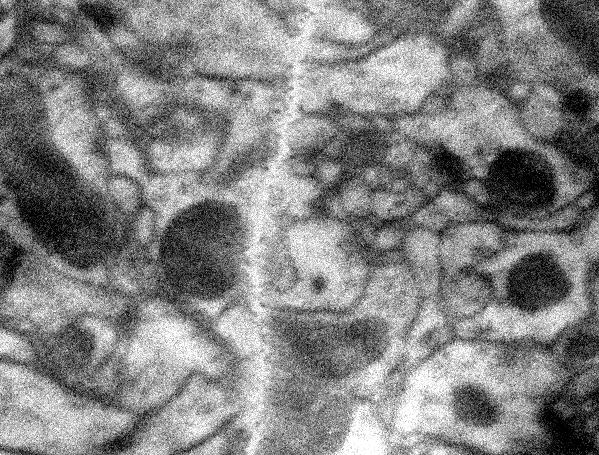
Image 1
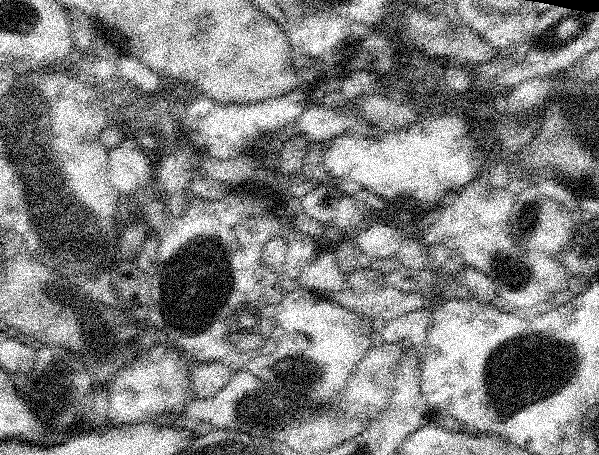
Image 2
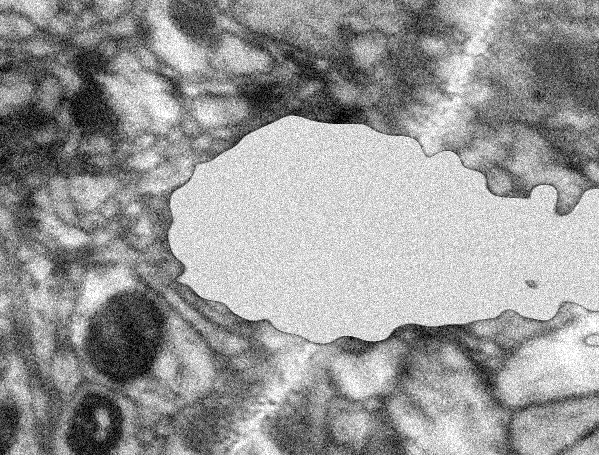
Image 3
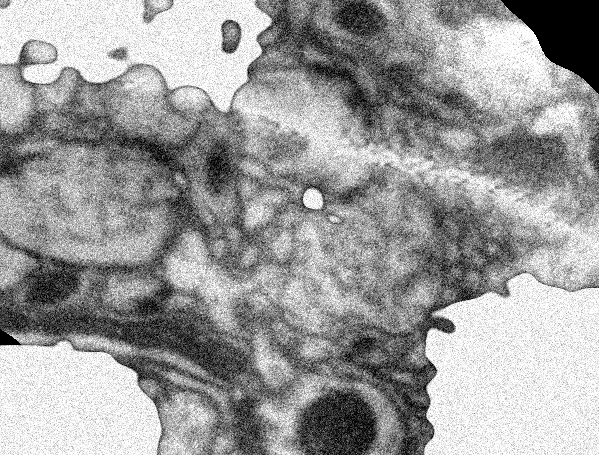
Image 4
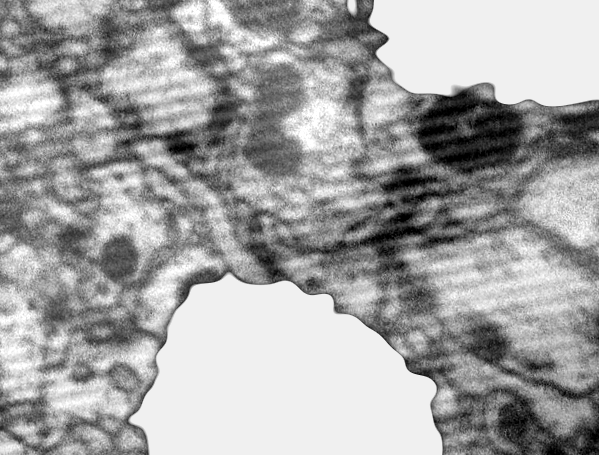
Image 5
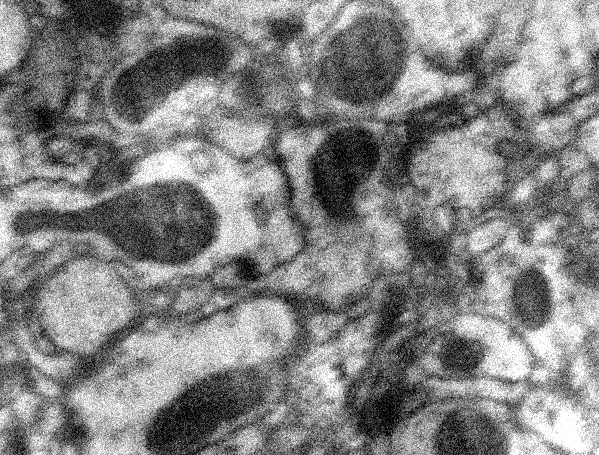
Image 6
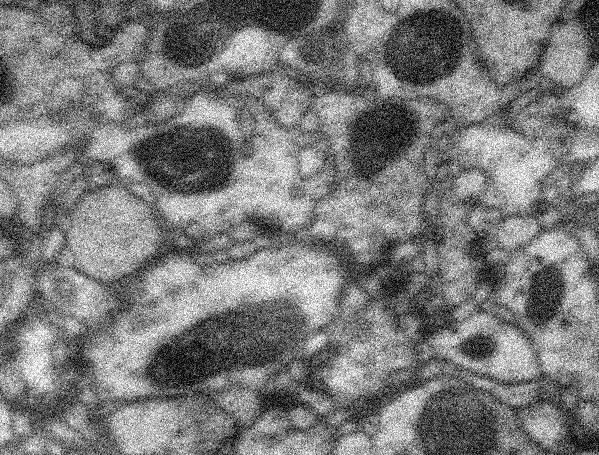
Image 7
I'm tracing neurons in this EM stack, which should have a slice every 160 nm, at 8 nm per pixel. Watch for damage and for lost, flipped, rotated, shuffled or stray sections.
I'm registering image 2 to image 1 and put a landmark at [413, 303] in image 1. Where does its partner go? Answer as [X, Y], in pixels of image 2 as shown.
[387, 382]

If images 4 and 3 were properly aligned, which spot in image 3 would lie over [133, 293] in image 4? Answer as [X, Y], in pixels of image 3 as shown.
[336, 431]

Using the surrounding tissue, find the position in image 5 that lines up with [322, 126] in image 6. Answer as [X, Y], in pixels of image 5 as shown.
[303, 52]

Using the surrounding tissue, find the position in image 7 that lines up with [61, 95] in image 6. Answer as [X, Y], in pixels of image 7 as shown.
[114, 21]

